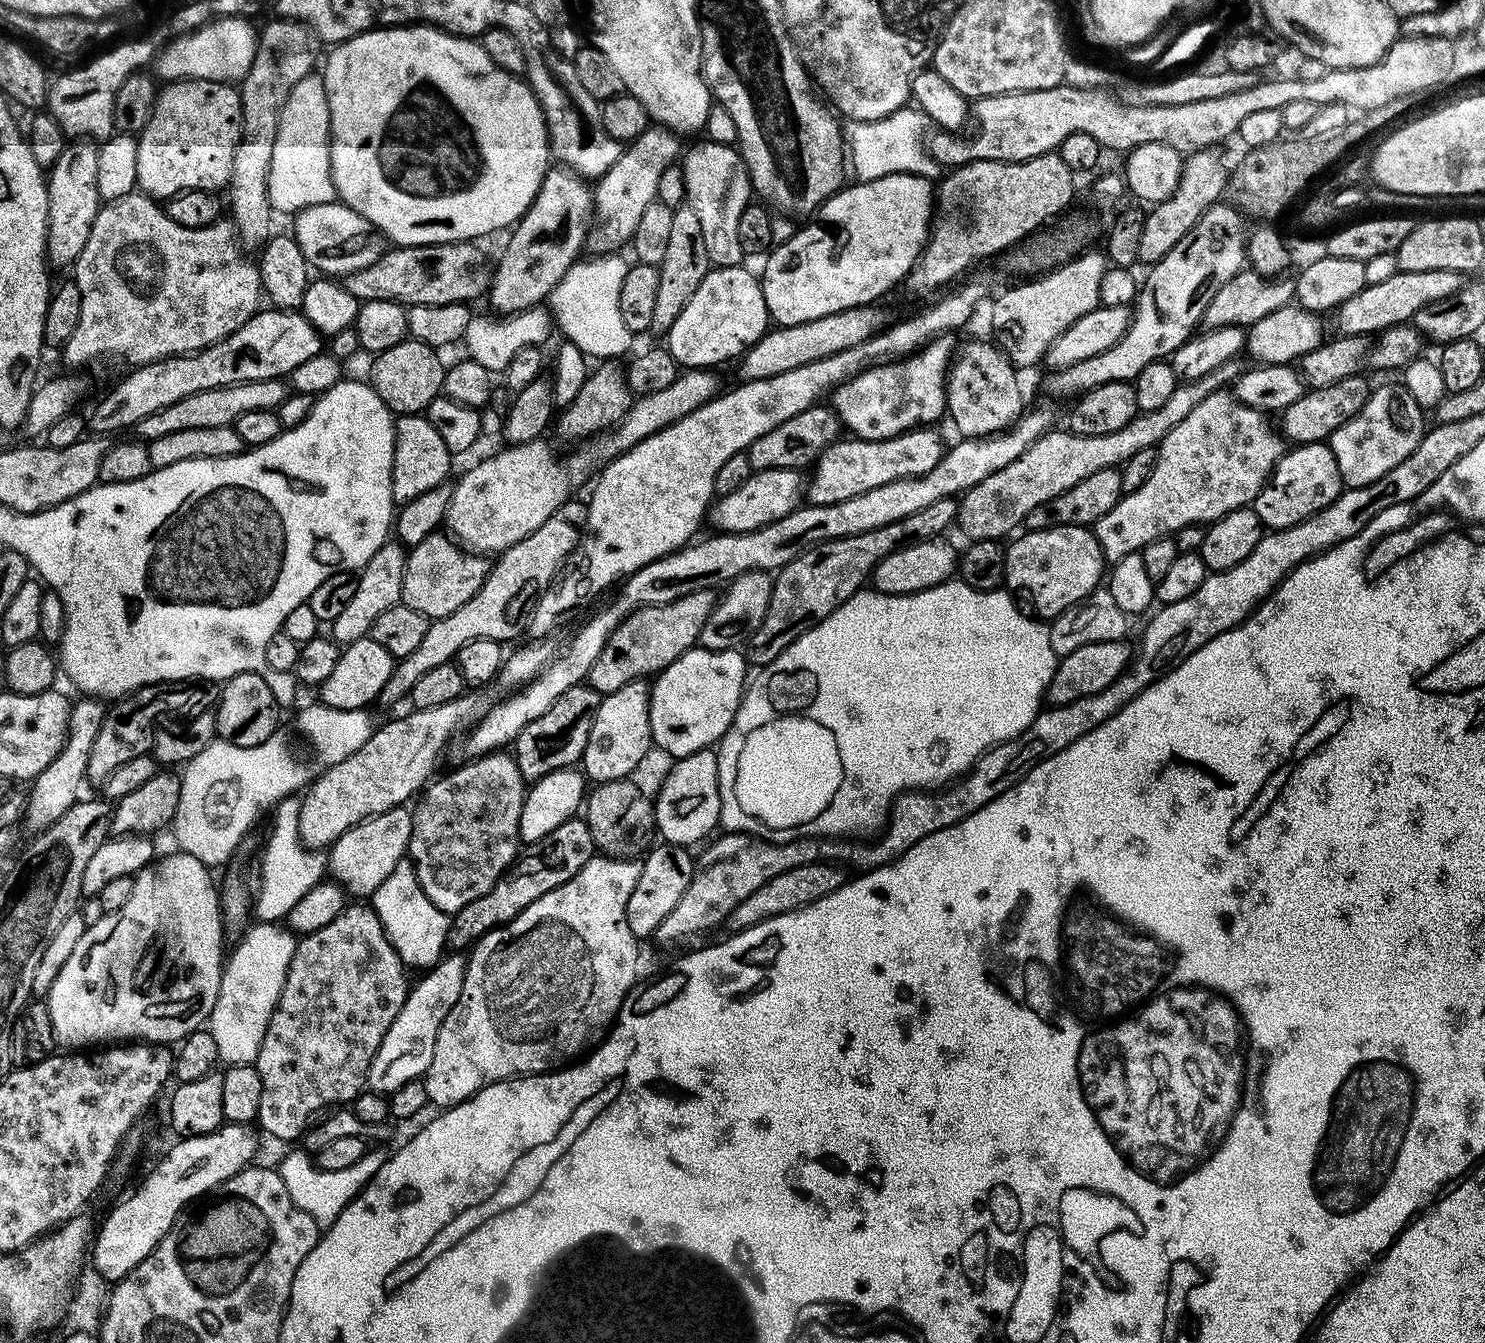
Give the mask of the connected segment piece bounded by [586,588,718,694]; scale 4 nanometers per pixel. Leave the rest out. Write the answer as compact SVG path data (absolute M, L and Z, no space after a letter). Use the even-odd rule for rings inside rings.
M713 589L698 590L664 605L643 605L635 608L610 634L597 661L589 670L587 683L601 694L622 690L635 680L655 677L682 653L697 643L703 622L715 607L718 596Z

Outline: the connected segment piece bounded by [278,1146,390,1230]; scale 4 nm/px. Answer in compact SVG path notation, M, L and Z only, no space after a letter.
M376 1146L365 1152L361 1160L354 1162L354 1166L349 1166L346 1170L322 1170L309 1153L307 1156L304 1152L292 1152L278 1164L278 1171L282 1182L286 1182L286 1190L290 1190L290 1198L294 1198L296 1205L306 1210L306 1214L310 1214L310 1218L314 1218L321 1229L327 1230L348 1203L364 1191L374 1174L382 1170L389 1155L387 1147Z

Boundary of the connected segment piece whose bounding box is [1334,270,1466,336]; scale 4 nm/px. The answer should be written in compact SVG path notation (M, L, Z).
M1398 270L1382 282L1365 284L1363 290L1335 309L1336 324L1340 327L1339 335L1368 336L1379 334L1395 324L1409 323L1412 316L1418 314L1418 310L1422 310L1422 306L1448 298L1465 283L1465 273L1458 270L1414 270L1413 272Z

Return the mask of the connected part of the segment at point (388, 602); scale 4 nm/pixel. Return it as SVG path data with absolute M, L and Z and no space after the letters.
M385 542L376 551L374 558L370 558L370 562L366 562L366 566L359 569L356 576L354 598L350 598L350 603L342 609L342 614L338 614L338 618L330 621L331 639L341 646L352 644L355 640L365 639L371 633L374 622L386 610L401 603L400 595L402 594L405 559L405 549L399 543Z

